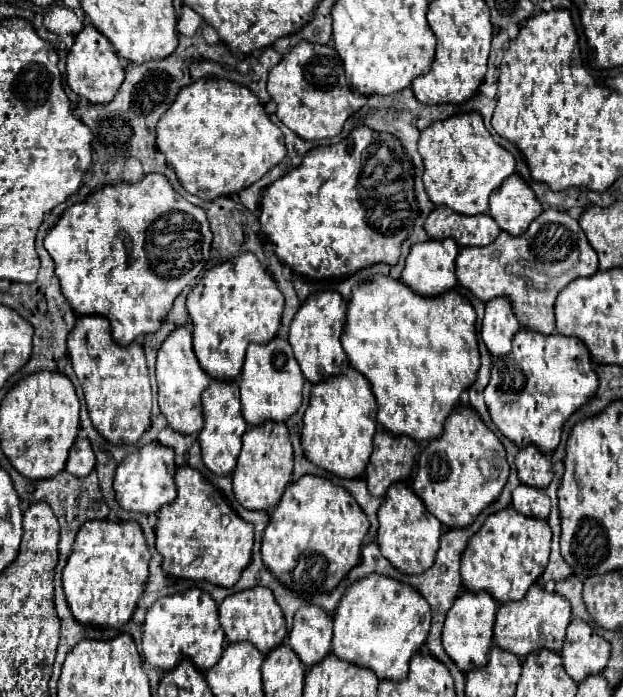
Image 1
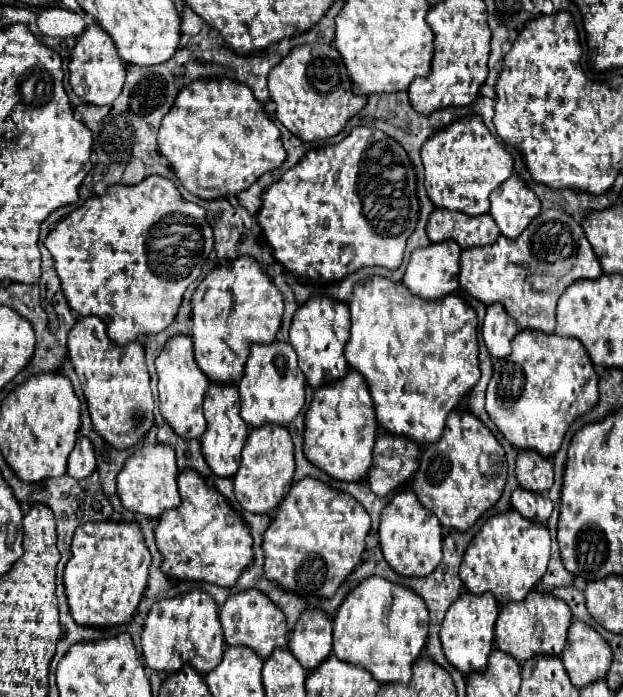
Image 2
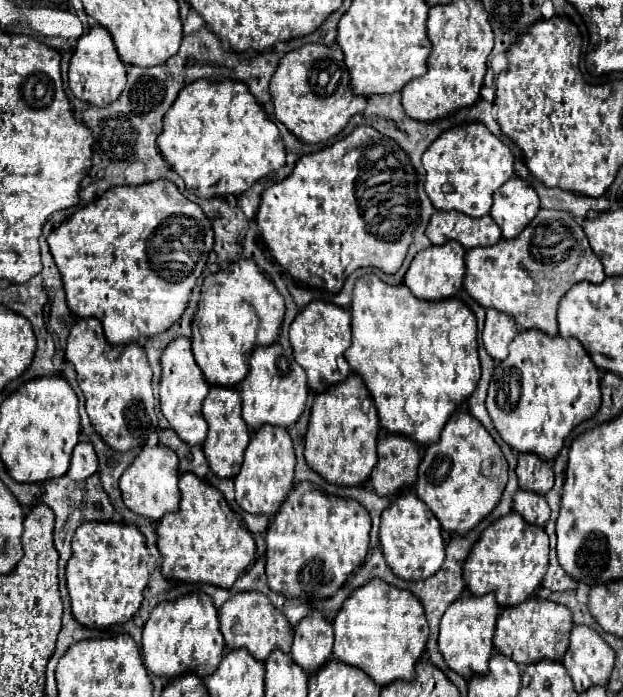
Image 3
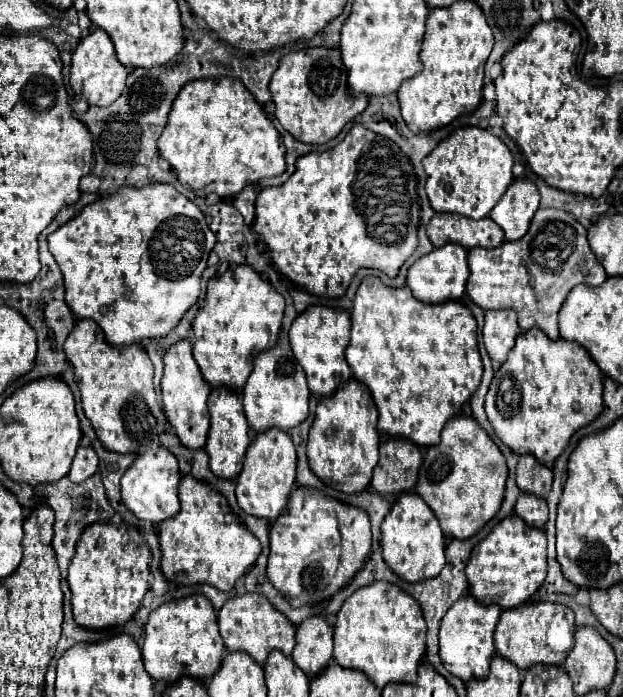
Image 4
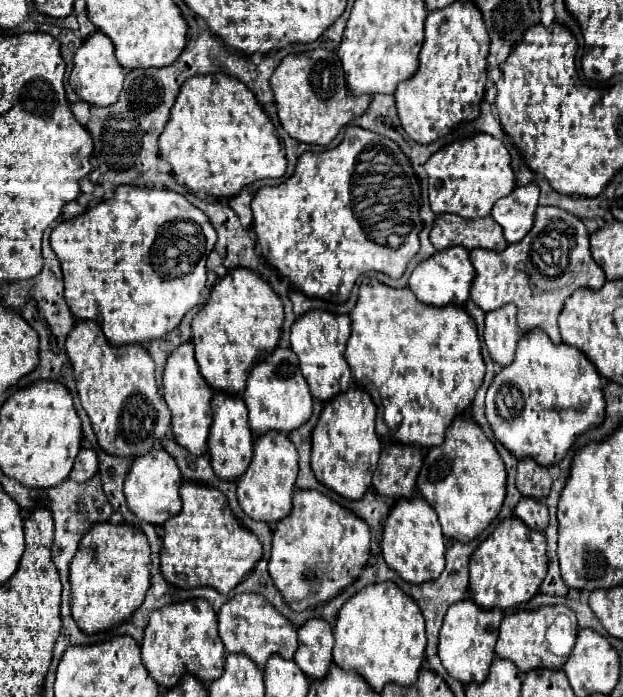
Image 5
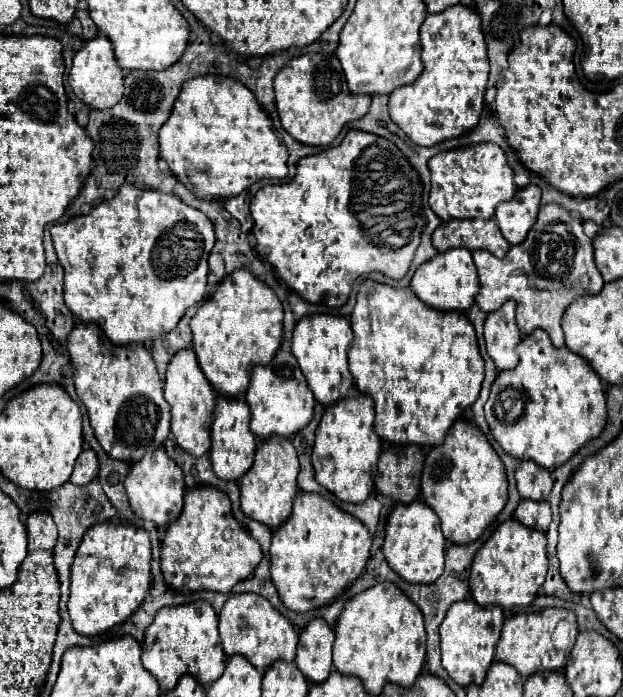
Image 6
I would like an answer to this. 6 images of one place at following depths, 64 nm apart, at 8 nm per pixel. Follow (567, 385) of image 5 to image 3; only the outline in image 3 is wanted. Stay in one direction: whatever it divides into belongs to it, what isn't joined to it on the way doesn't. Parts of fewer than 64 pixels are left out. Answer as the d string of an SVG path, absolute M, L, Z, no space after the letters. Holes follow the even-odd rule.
M522 330L510 342L510 354L498 362L490 380L486 408L500 438L518 452L534 452L542 460L554 460L564 446L564 438L582 420L590 418L600 404L600 376L588 352L576 338L548 336L542 330Z

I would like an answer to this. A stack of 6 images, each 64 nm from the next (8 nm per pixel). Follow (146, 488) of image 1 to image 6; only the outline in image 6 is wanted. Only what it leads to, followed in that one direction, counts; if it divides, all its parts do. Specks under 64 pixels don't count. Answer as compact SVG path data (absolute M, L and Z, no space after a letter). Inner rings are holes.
M162 446L156 452L150 452L142 460L132 464L124 486L126 486L128 500L130 500L130 508L134 510L138 518L156 522L156 526L166 526L168 522L176 520L182 512L182 496L186 490L184 476L178 464L172 458L168 458Z

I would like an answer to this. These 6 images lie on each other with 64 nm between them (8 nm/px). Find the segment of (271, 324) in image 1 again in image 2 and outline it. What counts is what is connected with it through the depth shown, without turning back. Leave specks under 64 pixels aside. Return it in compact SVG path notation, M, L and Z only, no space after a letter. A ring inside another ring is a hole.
M238 256L228 266L218 266L208 272L208 276L198 284L192 296L192 342L194 354L200 370L208 376L208 380L218 384L232 384L242 376L242 368L246 364L250 344L270 344L276 340L276 332L282 322L284 300L276 284L270 276L264 274L260 264L252 256Z

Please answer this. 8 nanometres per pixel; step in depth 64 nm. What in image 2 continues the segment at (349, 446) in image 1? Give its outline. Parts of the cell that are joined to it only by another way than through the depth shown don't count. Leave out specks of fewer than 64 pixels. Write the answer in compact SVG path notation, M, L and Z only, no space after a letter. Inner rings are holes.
M348 370L342 380L334 380L314 390L314 398L306 412L304 456L336 480L364 480L372 464L376 428L378 422L368 384L360 372Z

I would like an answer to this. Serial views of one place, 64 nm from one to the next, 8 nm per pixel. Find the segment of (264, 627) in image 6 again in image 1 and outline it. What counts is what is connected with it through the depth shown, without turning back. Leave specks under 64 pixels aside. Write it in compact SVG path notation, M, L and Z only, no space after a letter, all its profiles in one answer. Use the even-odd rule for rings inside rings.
M254 586L226 596L226 600L220 604L220 624L228 642L252 642L262 654L270 652L270 648L276 648L286 638L282 610L278 608L278 602L274 602L274 594L264 586Z

